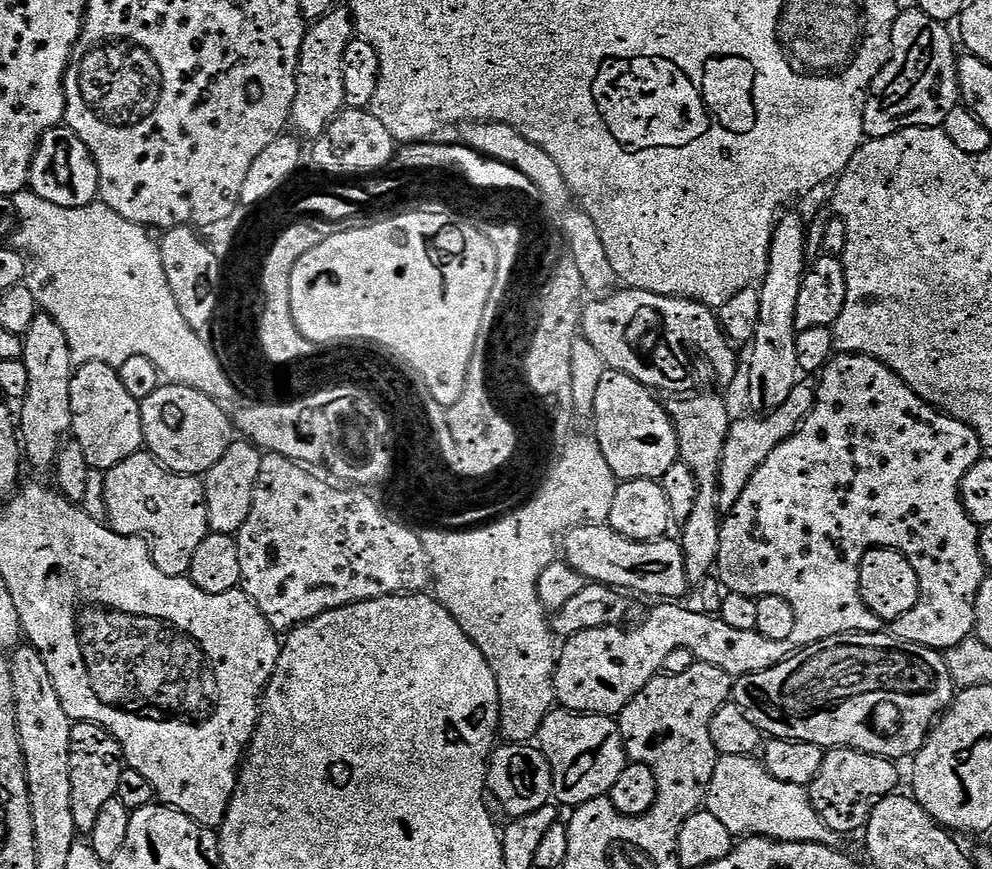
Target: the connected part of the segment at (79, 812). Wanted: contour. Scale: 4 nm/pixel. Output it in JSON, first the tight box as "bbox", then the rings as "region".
{"bbox":[70,723,126,834],"region":[[[73,723],[70,730],[70,788],[72,790],[72,809],[74,810],[74,822],[77,833],[90,834],[94,830],[94,822],[98,819],[98,813],[106,802],[116,799],[118,790],[118,778],[122,778],[126,761],[122,746],[102,726],[97,724]]]}

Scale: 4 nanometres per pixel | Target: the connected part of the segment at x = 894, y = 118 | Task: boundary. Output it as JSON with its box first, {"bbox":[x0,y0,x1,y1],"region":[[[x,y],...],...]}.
{"bbox":[864,6,960,140],"region":[[[915,6],[901,11],[894,22],[892,56],[874,78],[864,107],[864,134],[867,139],[881,140],[907,128],[939,128],[946,114],[960,103],[957,41],[948,33],[947,23],[930,18]]]}

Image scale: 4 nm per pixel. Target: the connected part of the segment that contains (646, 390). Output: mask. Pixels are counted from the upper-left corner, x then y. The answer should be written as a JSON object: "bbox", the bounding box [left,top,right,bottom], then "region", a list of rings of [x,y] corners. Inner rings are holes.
{"bbox":[590,370,680,481],"region":[[[605,370],[598,382],[598,394],[594,394],[594,406],[590,410],[590,416],[596,419],[594,438],[600,443],[602,454],[606,462],[610,462],[610,470],[614,470],[617,481],[659,481],[666,474],[666,470],[670,470],[670,466],[674,466],[680,459],[678,434],[669,409],[663,408],[652,396],[655,396],[653,389],[646,384],[638,383],[625,372]]]}

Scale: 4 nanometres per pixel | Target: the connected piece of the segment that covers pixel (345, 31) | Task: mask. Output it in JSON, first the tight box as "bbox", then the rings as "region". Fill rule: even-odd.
{"bbox":[291,6,354,138],"region":[[[344,6],[333,7],[305,31],[302,50],[296,71],[296,93],[292,107],[291,123],[297,133],[305,132],[309,138],[321,136],[335,116],[344,111],[344,87],[342,86],[342,58],[346,46],[354,38],[352,17]]]}

